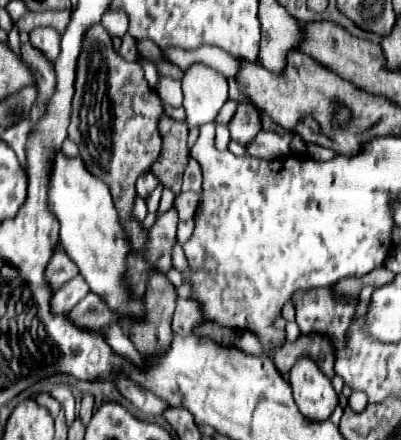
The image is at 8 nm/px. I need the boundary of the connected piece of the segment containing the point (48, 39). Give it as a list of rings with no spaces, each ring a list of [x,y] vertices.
[[[50,27],[34,29],[30,33],[30,45],[36,47],[38,51],[42,51],[46,55],[46,59],[52,63],[60,51],[60,35]]]

